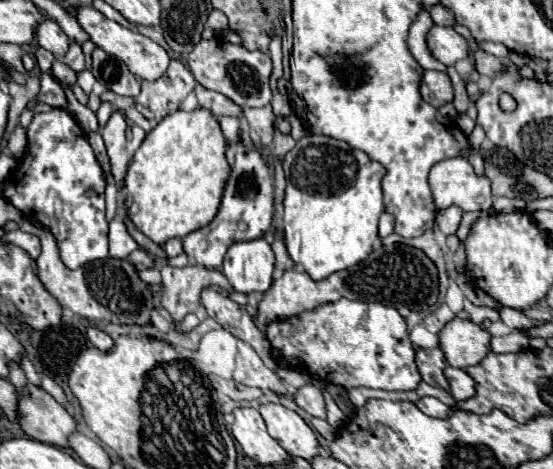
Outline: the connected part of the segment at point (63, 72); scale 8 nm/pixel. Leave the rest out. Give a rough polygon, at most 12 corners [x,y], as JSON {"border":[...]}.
{"border":[[58,62],[52,64],[52,74],[60,82],[74,86],[76,74],[66,64]]}

